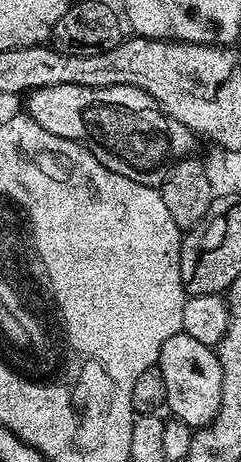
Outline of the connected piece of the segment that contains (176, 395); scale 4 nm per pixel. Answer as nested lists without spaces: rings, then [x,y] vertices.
[[[180,333],[169,337],[169,341],[165,341],[165,345],[161,345],[157,366],[161,377],[165,377],[165,393],[167,394],[165,407],[166,410],[171,410],[170,414],[174,418],[185,421],[192,429],[206,427],[207,424],[215,420],[215,415],[223,403],[221,397],[223,374],[221,373],[218,354],[212,348],[201,345],[201,341]]]

